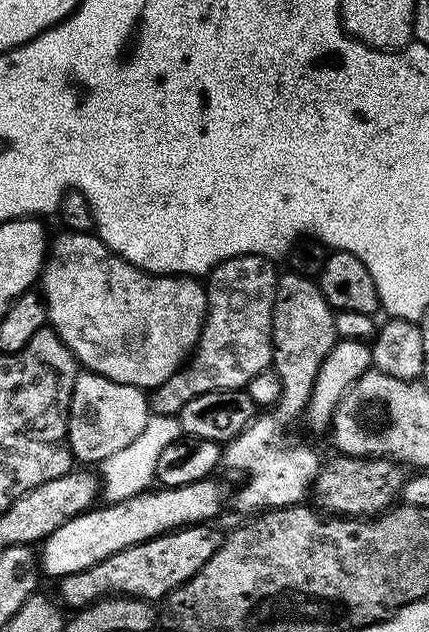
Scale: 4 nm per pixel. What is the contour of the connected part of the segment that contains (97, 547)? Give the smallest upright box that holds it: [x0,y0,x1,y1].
[37,478,223,578]

